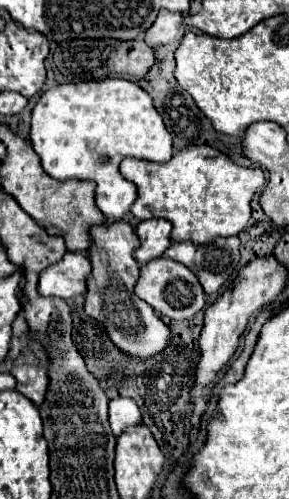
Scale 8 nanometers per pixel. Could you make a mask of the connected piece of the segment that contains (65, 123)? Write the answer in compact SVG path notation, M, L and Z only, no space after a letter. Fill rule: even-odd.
M124 78L58 84L46 90L32 110L30 144L52 178L94 180L96 206L108 220L120 220L136 200L136 186L120 174L120 162L126 156L150 162L166 162L172 156L172 136L152 98Z

